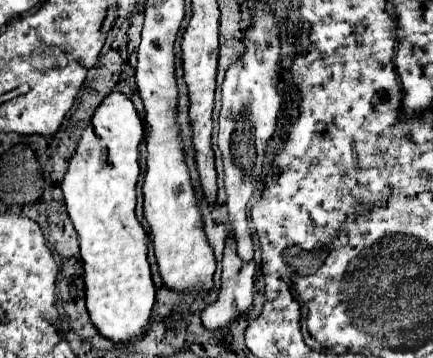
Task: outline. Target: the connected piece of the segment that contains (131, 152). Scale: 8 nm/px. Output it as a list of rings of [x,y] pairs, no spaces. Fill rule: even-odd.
[[[111,92],[87,126],[61,184],[67,212],[81,242],[87,310],[95,328],[113,342],[141,338],[155,304],[155,286],[147,262],[149,238],[135,216],[135,184],[139,176],[137,146],[141,140],[143,122],[133,102],[121,92]],[[103,150],[109,152],[107,164],[111,168],[101,160]]]

